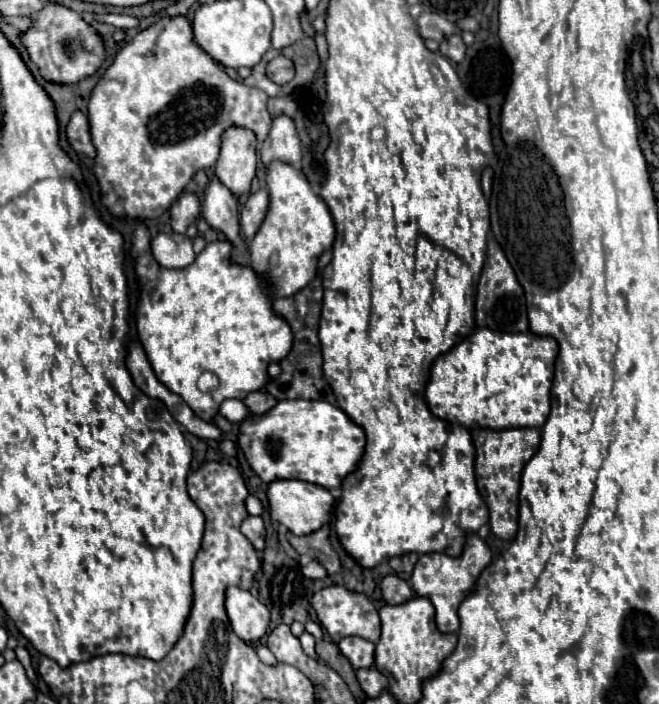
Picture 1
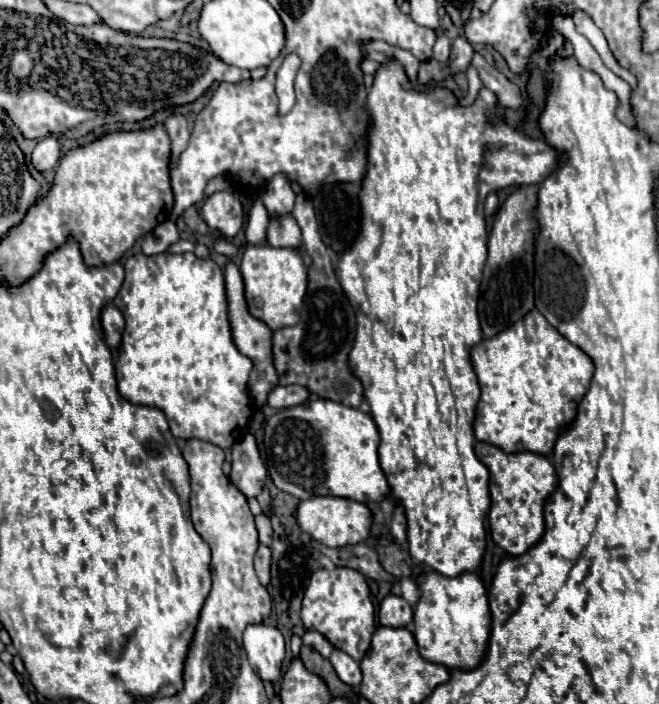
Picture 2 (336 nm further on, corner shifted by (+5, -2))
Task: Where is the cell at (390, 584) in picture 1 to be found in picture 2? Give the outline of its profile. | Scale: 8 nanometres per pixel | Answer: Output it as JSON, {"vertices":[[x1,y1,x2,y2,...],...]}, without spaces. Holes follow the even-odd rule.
{"vertices":[[389,594,379,608,379,624,387,628,405,628,411,624,413,608,401,598]]}

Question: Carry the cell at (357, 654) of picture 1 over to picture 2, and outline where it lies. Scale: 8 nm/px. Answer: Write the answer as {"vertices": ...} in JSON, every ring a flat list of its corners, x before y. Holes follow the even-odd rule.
{"vertices":[[333,650,331,654,331,664,337,672,337,676,347,682,349,686,359,686,361,684,361,668,359,668,359,662,355,662,349,654,341,652,341,650]]}

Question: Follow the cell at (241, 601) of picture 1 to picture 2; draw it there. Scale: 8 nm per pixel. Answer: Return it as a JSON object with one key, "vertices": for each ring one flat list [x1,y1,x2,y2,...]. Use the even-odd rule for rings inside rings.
{"vertices":[[265,624,247,626,243,634,243,648,247,652,251,668,261,680,267,682,281,680,281,666,285,660,285,640,277,628]]}

